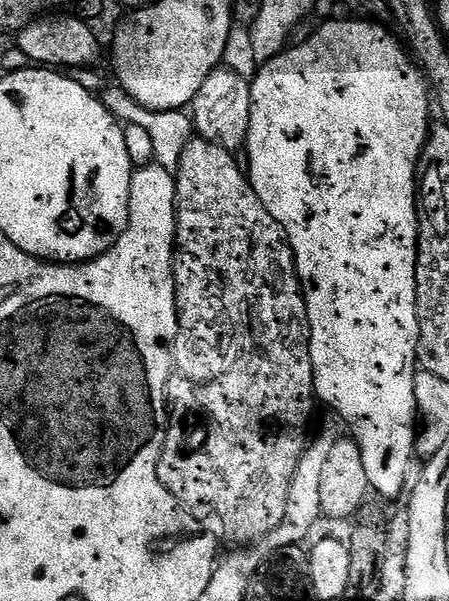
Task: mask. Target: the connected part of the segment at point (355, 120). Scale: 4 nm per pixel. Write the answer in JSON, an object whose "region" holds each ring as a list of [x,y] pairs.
{"region":[[[359,19],[360,21],[334,21],[327,20],[319,24],[312,34],[311,38],[304,42],[303,45],[291,44],[286,52],[281,53],[279,57],[273,57],[272,60],[265,62],[254,74],[250,81],[250,118],[248,119],[248,135],[244,146],[244,154],[250,160],[250,169],[248,165],[248,176],[250,186],[256,191],[260,203],[276,219],[276,223],[282,227],[283,233],[286,234],[286,240],[290,242],[290,249],[294,252],[294,265],[298,269],[298,279],[302,282],[302,294],[306,299],[306,310],[308,311],[308,323],[310,324],[310,362],[314,372],[314,392],[317,400],[322,401],[350,428],[349,436],[360,447],[360,455],[364,455],[364,471],[368,475],[368,483],[371,490],[382,497],[398,497],[402,493],[402,488],[406,485],[406,476],[410,473],[410,460],[415,460],[414,438],[418,427],[418,408],[416,407],[416,391],[414,390],[414,375],[419,368],[418,363],[418,340],[420,339],[420,319],[418,318],[418,308],[416,307],[416,263],[418,262],[418,206],[420,204],[420,189],[416,184],[416,166],[419,164],[422,148],[426,146],[426,134],[430,131],[432,124],[432,93],[428,88],[428,81],[424,76],[423,70],[416,64],[415,58],[404,48],[403,42],[398,41],[384,29],[381,24],[375,23],[369,19]]]}

